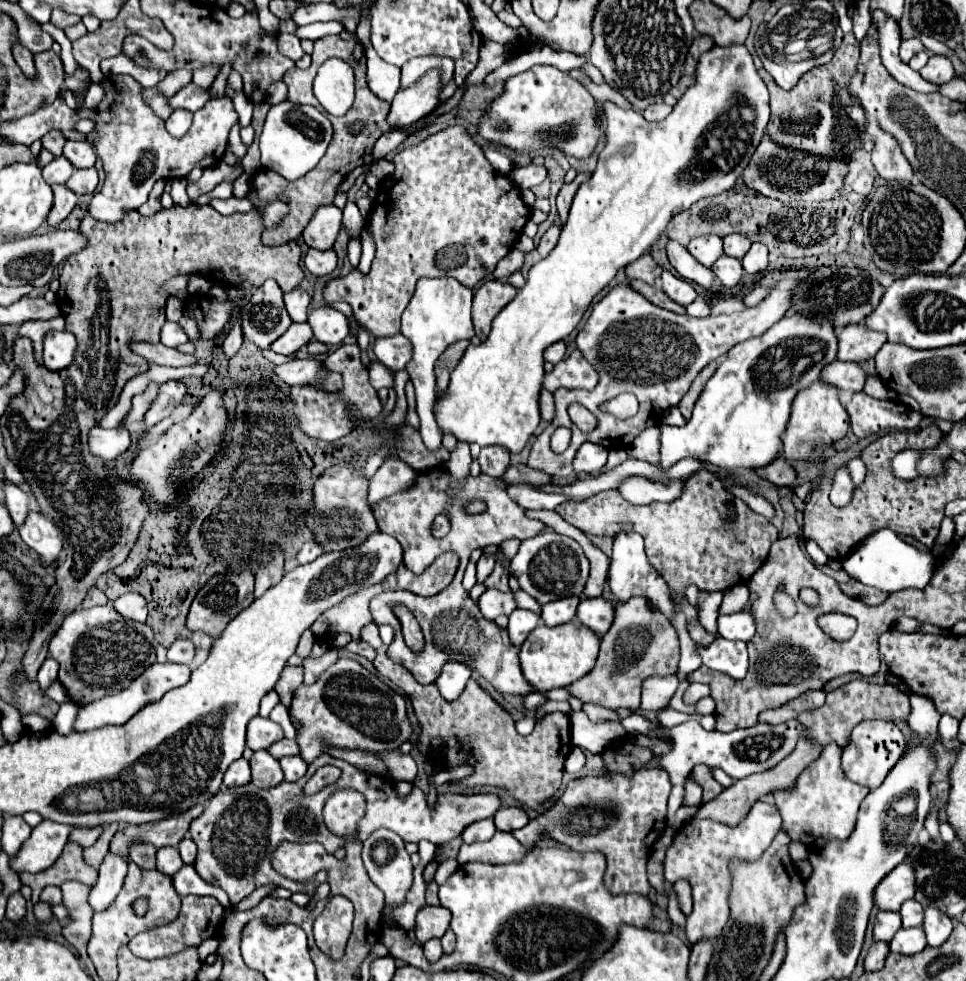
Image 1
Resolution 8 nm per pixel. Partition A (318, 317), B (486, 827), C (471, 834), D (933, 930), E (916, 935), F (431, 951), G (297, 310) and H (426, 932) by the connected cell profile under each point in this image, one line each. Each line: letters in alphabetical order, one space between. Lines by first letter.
A
B C
D
E
F
G
H

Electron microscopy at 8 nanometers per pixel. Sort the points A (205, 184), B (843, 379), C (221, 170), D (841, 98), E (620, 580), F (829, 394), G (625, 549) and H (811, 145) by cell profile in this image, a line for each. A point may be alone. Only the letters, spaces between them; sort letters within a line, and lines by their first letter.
A C
B
D H
E G
F

